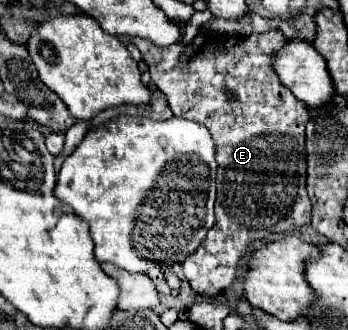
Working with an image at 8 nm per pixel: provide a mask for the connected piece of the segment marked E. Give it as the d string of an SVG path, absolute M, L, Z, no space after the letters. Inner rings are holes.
M200 30L196 34L196 38L184 46L182 42L176 42L168 48L160 48L160 46L154 46L152 42L148 40L142 40L142 38L128 38L128 42L132 42L140 52L142 52L142 60L148 64L148 72L152 76L152 82L158 86L158 90L164 92L174 116L178 118L184 118L184 120L192 120L192 122L200 122L202 126L206 126L216 142L216 162L218 162L218 174L216 174L216 184L218 184L218 196L216 196L216 222L214 226L208 230L208 236L206 240L200 244L200 248L190 254L184 262L182 262L182 270L184 270L184 276L188 278L190 286L200 294L200 296L208 296L208 298L214 298L218 296L222 290L226 290L228 286L232 286L232 282L236 280L238 276L238 264L240 260L248 254L248 248L258 242L258 240L276 240L278 236L282 236L284 232L288 230L296 230L296 228L302 228L306 224L310 224L310 218L312 218L312 202L306 194L306 134L304 134L304 128L308 124L308 118L310 118L310 112L306 108L304 102L300 102L280 80L276 80L276 70L272 68L272 60L276 60L276 52L288 42L286 36L280 32L280 30L268 30L268 32L262 32L262 34L250 34L250 36L220 36L220 34L212 34L212 32L204 32ZM224 90L230 90L236 94L236 102L228 102L226 100L226 94Z

